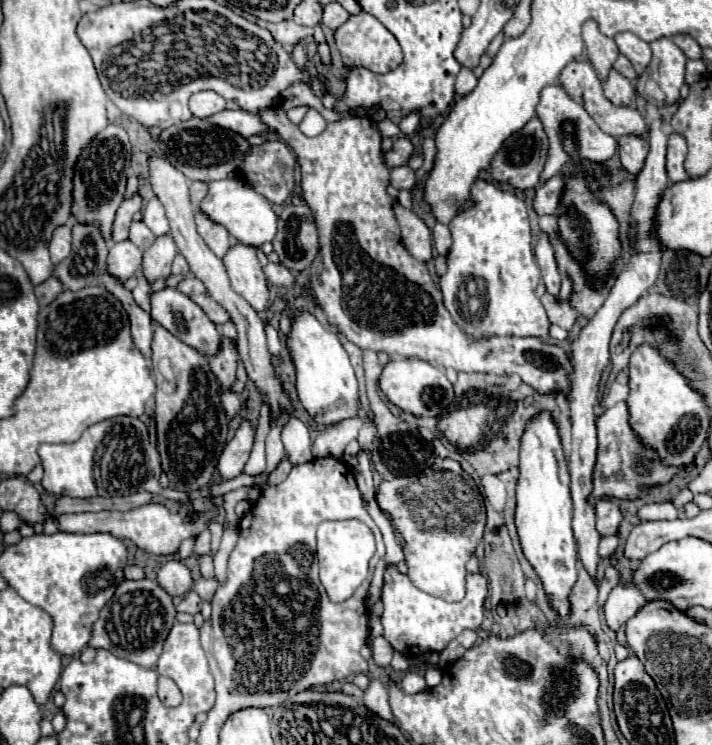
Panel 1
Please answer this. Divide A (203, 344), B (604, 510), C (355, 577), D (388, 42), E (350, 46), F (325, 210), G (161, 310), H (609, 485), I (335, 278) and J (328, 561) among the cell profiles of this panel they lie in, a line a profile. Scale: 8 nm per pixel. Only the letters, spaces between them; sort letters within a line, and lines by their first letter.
A G
B
C J
D E
F I
H

